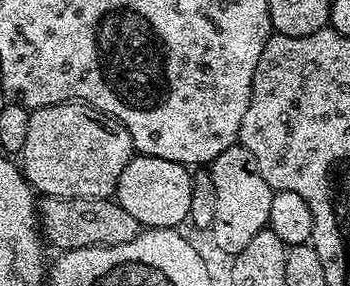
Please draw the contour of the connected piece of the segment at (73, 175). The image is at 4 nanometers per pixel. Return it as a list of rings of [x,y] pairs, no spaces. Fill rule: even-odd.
[[[70,102],[30,111],[19,167],[34,193],[41,196],[103,200],[116,193],[119,174],[134,155],[131,134],[119,121],[89,104]]]

